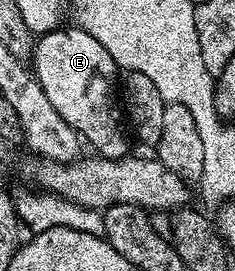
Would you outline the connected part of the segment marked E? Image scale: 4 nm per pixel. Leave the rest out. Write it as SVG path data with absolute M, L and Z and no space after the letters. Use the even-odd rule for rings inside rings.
M60 25L54 31L38 36L35 40L35 50L33 52L33 74L41 89L45 91L45 97L49 97L49 105L65 117L67 124L78 133L80 140L92 147L96 156L105 159L125 159L128 158L127 135L125 130L125 112L121 106L121 91L115 87L115 74L117 68L113 57L109 57L109 49L105 49L97 37L85 33L77 25Z

